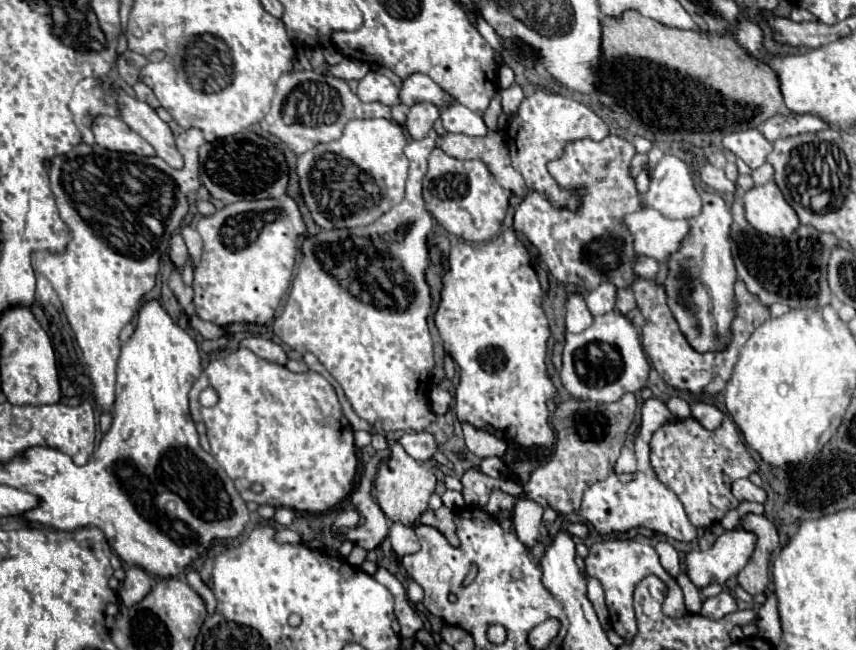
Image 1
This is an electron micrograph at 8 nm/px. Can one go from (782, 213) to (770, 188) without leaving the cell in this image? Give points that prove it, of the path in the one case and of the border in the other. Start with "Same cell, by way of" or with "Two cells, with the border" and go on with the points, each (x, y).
Same cell, by way of (767, 204)

